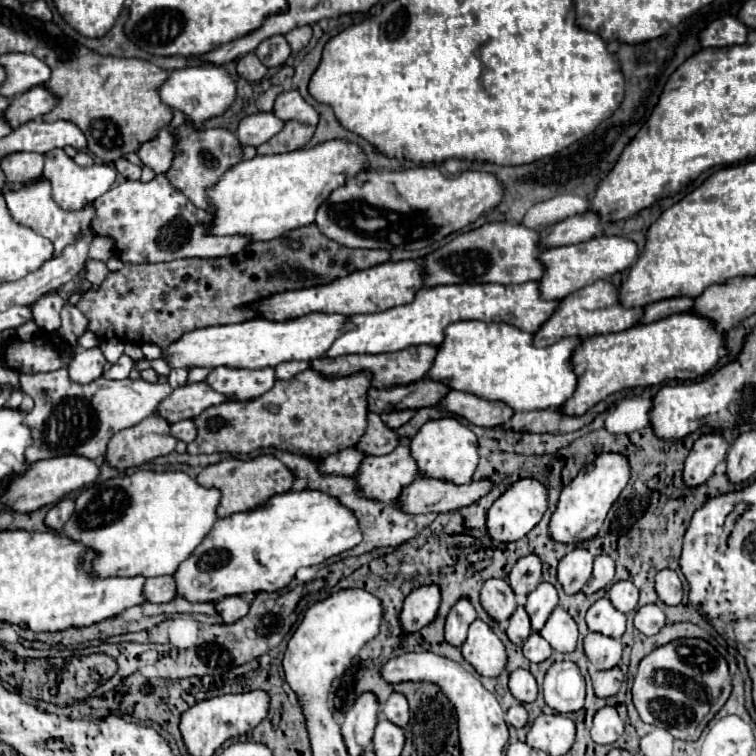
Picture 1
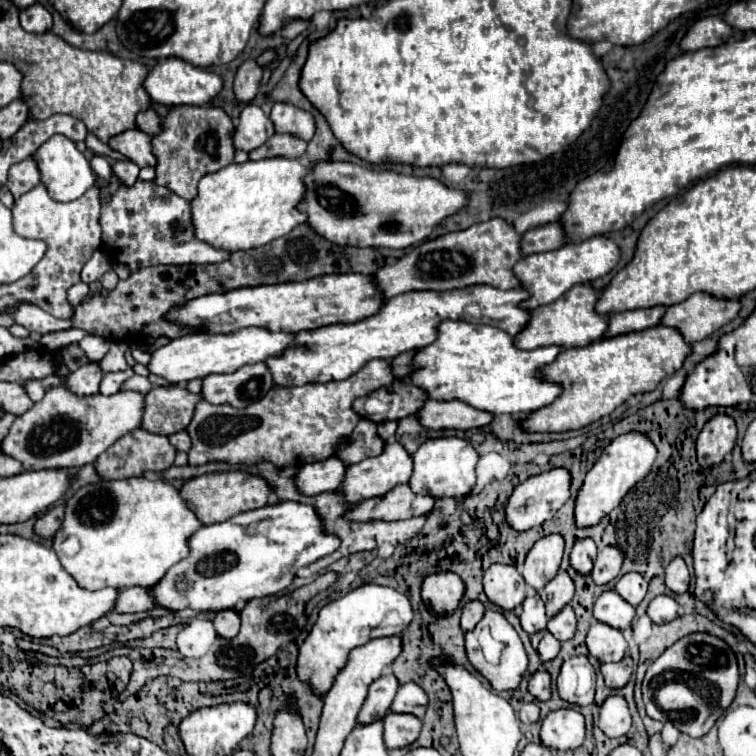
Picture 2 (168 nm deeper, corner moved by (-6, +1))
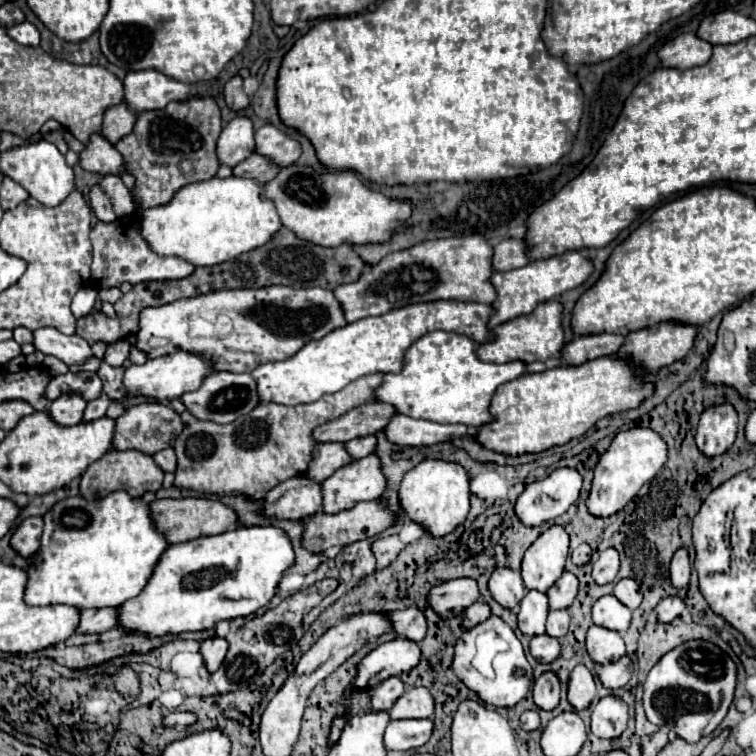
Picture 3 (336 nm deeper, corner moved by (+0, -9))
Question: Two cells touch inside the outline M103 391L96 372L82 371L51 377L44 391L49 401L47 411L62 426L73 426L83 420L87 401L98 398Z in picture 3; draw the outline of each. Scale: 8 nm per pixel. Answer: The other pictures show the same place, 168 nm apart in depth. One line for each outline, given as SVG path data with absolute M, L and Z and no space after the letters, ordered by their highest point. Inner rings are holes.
M82 371L51 377L44 391L44 398L52 403L62 394L79 393L87 401L98 398L103 391L102 380L96 372Z
M67 393L49 403L47 411L58 424L73 426L83 420L86 406L87 400L79 393Z

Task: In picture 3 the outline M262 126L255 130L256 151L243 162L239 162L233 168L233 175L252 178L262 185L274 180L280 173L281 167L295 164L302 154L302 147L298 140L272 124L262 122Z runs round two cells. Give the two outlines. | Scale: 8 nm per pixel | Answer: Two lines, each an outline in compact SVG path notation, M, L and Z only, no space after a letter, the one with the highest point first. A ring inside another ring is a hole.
M262 123L262 126L255 130L256 152L269 156L280 167L295 164L302 154L300 142L280 128Z
M255 151L251 156L246 158L246 160L234 166L233 175L252 178L260 184L266 185L267 182L271 182L271 180L276 178L280 170L281 167L275 164L269 156L258 154L258 152Z

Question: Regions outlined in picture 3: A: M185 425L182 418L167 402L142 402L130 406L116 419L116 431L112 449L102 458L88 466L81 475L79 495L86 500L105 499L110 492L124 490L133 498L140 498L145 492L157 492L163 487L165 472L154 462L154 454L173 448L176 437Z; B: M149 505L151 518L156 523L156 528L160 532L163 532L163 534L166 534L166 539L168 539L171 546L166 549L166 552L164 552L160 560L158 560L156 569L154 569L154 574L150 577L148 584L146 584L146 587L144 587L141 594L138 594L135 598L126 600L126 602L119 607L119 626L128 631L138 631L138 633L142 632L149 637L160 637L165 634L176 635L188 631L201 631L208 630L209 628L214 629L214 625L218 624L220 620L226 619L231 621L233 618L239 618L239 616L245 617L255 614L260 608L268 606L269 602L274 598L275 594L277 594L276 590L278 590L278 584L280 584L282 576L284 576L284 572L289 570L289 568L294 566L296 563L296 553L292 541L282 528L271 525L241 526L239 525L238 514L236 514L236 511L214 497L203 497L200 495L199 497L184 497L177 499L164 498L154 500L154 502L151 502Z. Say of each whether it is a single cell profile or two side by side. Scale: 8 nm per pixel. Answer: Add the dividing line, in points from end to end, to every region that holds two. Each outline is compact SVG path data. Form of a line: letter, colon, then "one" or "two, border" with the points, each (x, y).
A: two, border (112, 449), (139, 449), (152, 455)
B: two, border (239, 525), (220, 533), (201, 535), (171, 545)

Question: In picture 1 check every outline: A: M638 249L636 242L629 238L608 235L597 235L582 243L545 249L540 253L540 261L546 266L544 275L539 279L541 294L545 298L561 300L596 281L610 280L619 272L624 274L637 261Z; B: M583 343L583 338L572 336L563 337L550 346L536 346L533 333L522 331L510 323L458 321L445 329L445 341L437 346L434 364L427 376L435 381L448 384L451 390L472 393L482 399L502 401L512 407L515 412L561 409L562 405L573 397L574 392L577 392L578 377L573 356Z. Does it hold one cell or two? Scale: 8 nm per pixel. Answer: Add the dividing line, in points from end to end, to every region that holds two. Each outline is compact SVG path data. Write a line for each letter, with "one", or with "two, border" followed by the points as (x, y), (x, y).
A: one
B: one

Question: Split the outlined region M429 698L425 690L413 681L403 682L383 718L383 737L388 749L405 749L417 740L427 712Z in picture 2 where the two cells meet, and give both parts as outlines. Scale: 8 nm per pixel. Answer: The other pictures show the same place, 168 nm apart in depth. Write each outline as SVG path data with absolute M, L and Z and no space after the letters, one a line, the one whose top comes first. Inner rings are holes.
M413 681L403 682L390 706L391 712L412 714L424 719L429 698L425 690Z
M389 711L383 718L384 743L388 749L405 749L406 746L412 746L423 726L424 719L419 716Z

